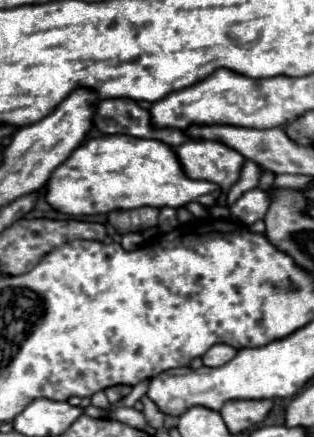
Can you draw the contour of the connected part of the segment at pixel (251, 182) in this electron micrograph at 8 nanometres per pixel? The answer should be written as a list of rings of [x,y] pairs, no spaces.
[[[246,162],[244,164],[240,180],[228,190],[228,196],[226,196],[226,204],[228,206],[232,206],[244,192],[248,192],[248,190],[258,186],[258,172],[260,172],[258,164],[254,164],[254,162]]]

